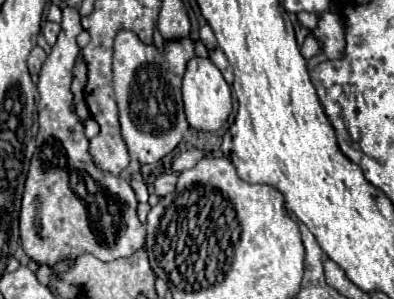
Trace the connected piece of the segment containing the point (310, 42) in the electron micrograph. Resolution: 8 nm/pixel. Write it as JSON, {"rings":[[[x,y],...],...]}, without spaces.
{"rings":[[[306,37],[306,41],[304,41],[304,47],[300,47],[300,53],[304,55],[304,59],[310,59],[310,57],[314,57],[316,53],[320,53],[320,45],[318,45],[318,41],[314,39],[314,37]]]}

